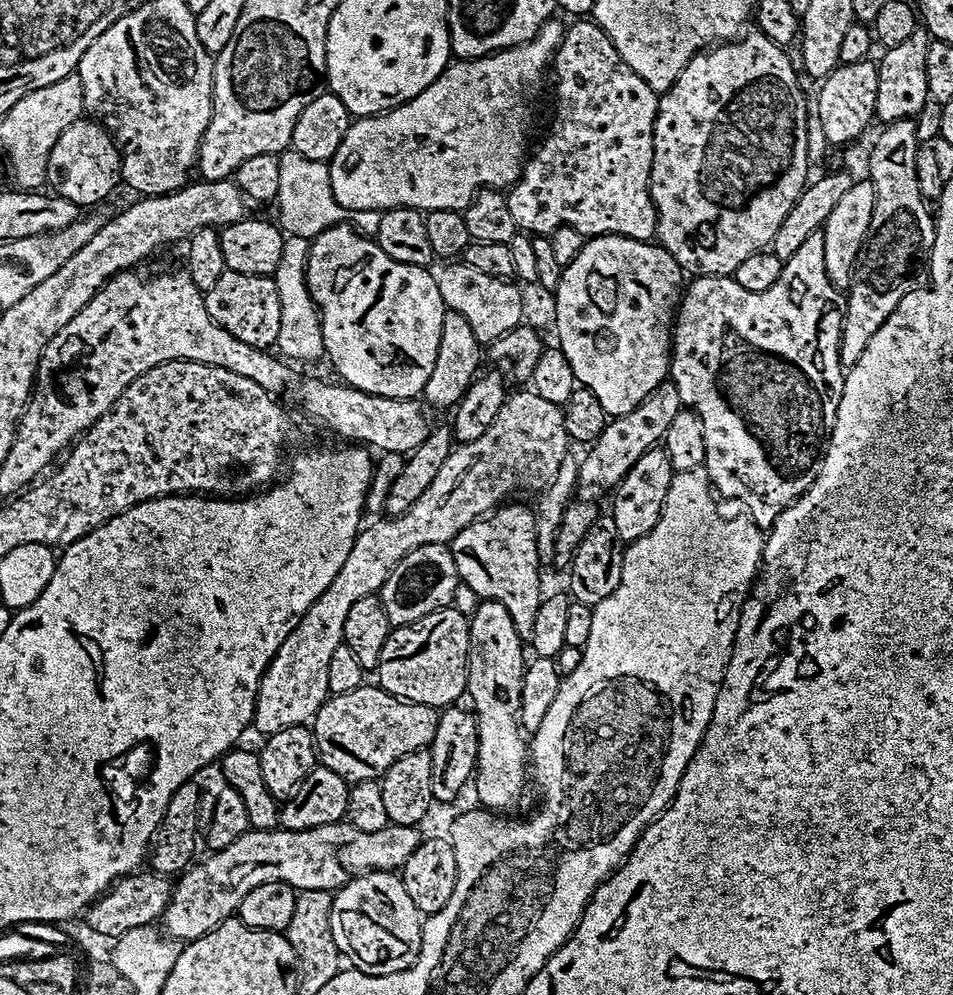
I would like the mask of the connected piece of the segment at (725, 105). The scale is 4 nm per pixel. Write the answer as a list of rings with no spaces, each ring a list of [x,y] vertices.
[[[752,30],[752,33],[746,36],[731,42],[717,43],[697,54],[678,74],[678,78],[668,87],[668,91],[659,97],[660,105],[656,111],[654,162],[650,170],[648,189],[652,195],[652,201],[656,203],[658,244],[676,259],[681,269],[693,268],[693,273],[706,276],[732,276],[736,268],[742,266],[742,261],[750,258],[750,254],[765,251],[771,245],[774,234],[778,234],[778,226],[782,226],[782,218],[790,214],[790,206],[794,206],[794,202],[804,191],[806,181],[809,179],[808,113],[810,100],[809,97],[808,100],[804,97],[804,92],[800,89],[801,77],[798,75],[797,65],[794,60],[794,65],[792,65],[791,58],[784,53],[787,51],[770,38],[766,38],[763,32]]]

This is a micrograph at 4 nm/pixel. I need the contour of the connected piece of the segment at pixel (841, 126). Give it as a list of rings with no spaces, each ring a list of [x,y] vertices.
[[[865,58],[849,64],[839,64],[828,76],[824,77],[819,85],[820,93],[814,96],[814,110],[818,118],[822,118],[822,134],[826,134],[829,145],[846,144],[856,140],[868,128],[868,123],[873,123],[876,115],[876,99],[878,98],[878,67],[871,64],[871,59]]]

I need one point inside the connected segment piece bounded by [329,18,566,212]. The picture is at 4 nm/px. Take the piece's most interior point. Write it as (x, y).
(466, 131)

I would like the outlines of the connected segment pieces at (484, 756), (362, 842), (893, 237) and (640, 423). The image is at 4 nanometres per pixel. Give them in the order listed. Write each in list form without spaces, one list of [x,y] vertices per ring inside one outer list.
[[[485,598],[481,599],[479,601],[479,604],[476,607],[476,611],[471,614],[469,622],[468,622],[468,687],[466,689],[466,696],[467,696],[467,699],[469,699],[469,698],[472,699],[472,702],[470,702],[470,704],[471,704],[471,707],[474,709],[474,712],[476,715],[477,734],[479,736],[479,744],[477,746],[476,766],[475,766],[475,771],[474,771],[474,784],[476,782],[476,796],[478,799],[481,800],[482,803],[484,803],[481,805],[483,805],[483,807],[488,810],[504,810],[504,809],[500,809],[500,808],[510,807],[511,804],[514,803],[515,800],[519,798],[520,790],[524,786],[524,772],[525,772],[525,776],[526,776],[526,769],[529,767],[529,764],[530,764],[530,748],[529,748],[529,745],[526,743],[526,736],[525,736],[525,733],[522,731],[522,725],[518,719],[518,713],[520,710],[520,695],[522,694],[522,682],[524,681],[524,670],[526,667],[526,657],[524,658],[523,646],[525,648],[525,645],[522,643],[522,639],[520,638],[520,636],[518,634],[518,630],[515,629],[514,618],[510,614],[510,610],[506,610],[506,606],[502,606],[502,602],[498,602],[497,600],[487,600]]]
[[[347,822],[327,824],[310,830],[291,832],[289,828],[274,827],[269,832],[249,830],[243,832],[230,846],[213,851],[212,856],[205,858],[201,864],[193,863],[187,870],[179,873],[177,882],[171,889],[169,902],[162,915],[167,935],[177,942],[191,942],[214,930],[224,920],[229,919],[239,909],[242,898],[254,890],[254,886],[262,886],[266,882],[282,882],[291,888],[318,890],[326,888],[335,890],[341,884],[361,872],[373,870],[403,869],[406,858],[420,845],[422,833],[419,827],[411,824],[389,823],[388,827],[373,832],[363,832]]]
[[[915,119],[889,120],[881,128],[884,129],[877,134],[876,141],[872,144],[872,153],[868,156],[868,172],[866,172],[867,179],[872,181],[876,195],[874,214],[870,218],[870,226],[856,255],[856,265],[852,268],[852,281],[846,289],[846,311],[843,313],[842,327],[838,332],[840,367],[845,370],[852,368],[854,362],[862,358],[862,350],[866,350],[866,342],[874,338],[878,326],[882,326],[886,318],[890,318],[898,302],[902,302],[902,298],[910,291],[907,280],[923,260],[925,263],[929,259],[936,237],[934,212],[933,209],[932,212],[928,209],[931,208],[929,201],[924,199],[922,190],[918,188],[918,174],[914,170],[914,158],[918,147]]]
[[[671,382],[659,384],[649,396],[634,410],[624,416],[609,419],[604,425],[604,433],[587,449],[584,458],[579,461],[579,483],[609,484],[615,486],[621,478],[646,454],[646,450],[657,447],[663,441],[670,422],[674,422],[674,414],[682,410],[680,394],[676,385]]]

